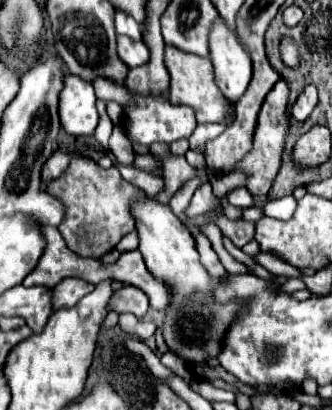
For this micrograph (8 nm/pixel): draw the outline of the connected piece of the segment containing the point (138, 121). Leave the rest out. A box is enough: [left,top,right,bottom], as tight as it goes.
[124,91,196,145]

